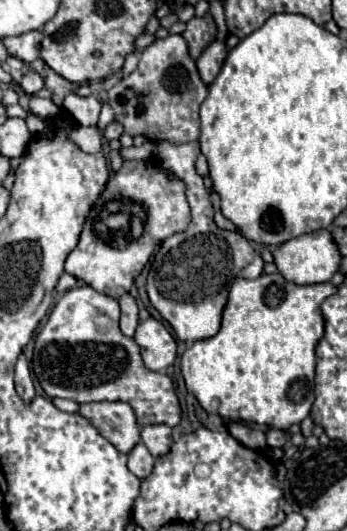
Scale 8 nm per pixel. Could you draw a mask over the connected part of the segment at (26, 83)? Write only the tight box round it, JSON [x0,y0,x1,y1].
[21,72,43,94]

